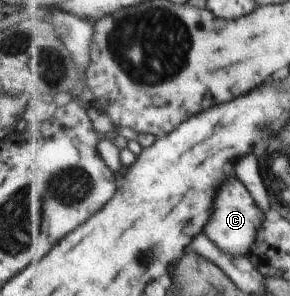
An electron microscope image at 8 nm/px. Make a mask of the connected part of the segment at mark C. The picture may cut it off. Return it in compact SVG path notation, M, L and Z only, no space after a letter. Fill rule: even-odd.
M235 176L227 180L227 184L221 186L219 196L215 200L215 212L211 216L211 222L207 226L207 234L211 240L222 248L226 253L241 256L247 255L251 245L258 239L258 232L265 220L265 211L257 204L251 190Z

